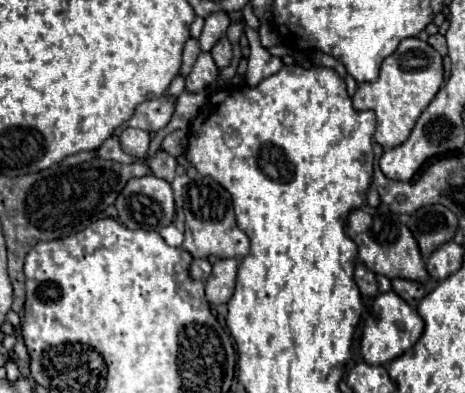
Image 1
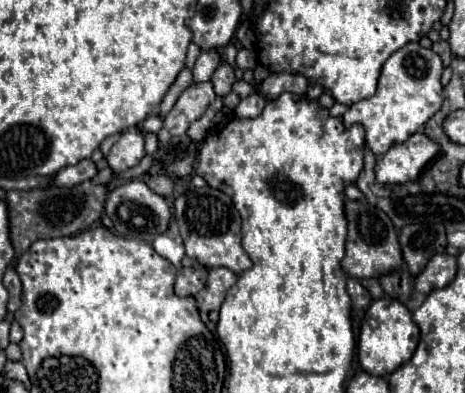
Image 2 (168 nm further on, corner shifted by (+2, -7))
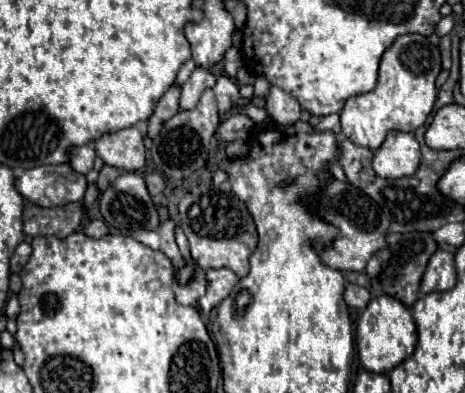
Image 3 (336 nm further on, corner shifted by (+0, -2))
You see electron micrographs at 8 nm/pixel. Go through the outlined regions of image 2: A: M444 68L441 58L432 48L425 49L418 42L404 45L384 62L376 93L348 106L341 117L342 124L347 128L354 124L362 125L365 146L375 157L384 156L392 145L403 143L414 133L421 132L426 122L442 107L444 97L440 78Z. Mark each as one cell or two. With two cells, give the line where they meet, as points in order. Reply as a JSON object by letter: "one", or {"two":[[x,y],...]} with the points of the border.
{"A":"one"}

